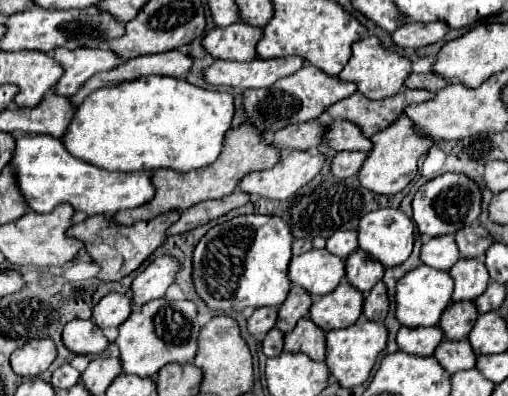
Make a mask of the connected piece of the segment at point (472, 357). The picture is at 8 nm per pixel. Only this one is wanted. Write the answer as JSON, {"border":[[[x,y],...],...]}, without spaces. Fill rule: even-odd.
{"border":[[[444,340],[436,348],[434,356],[444,366],[444,370],[450,374],[476,366],[476,354],[472,352],[472,346],[468,344],[468,340],[458,340],[458,342]]]}

